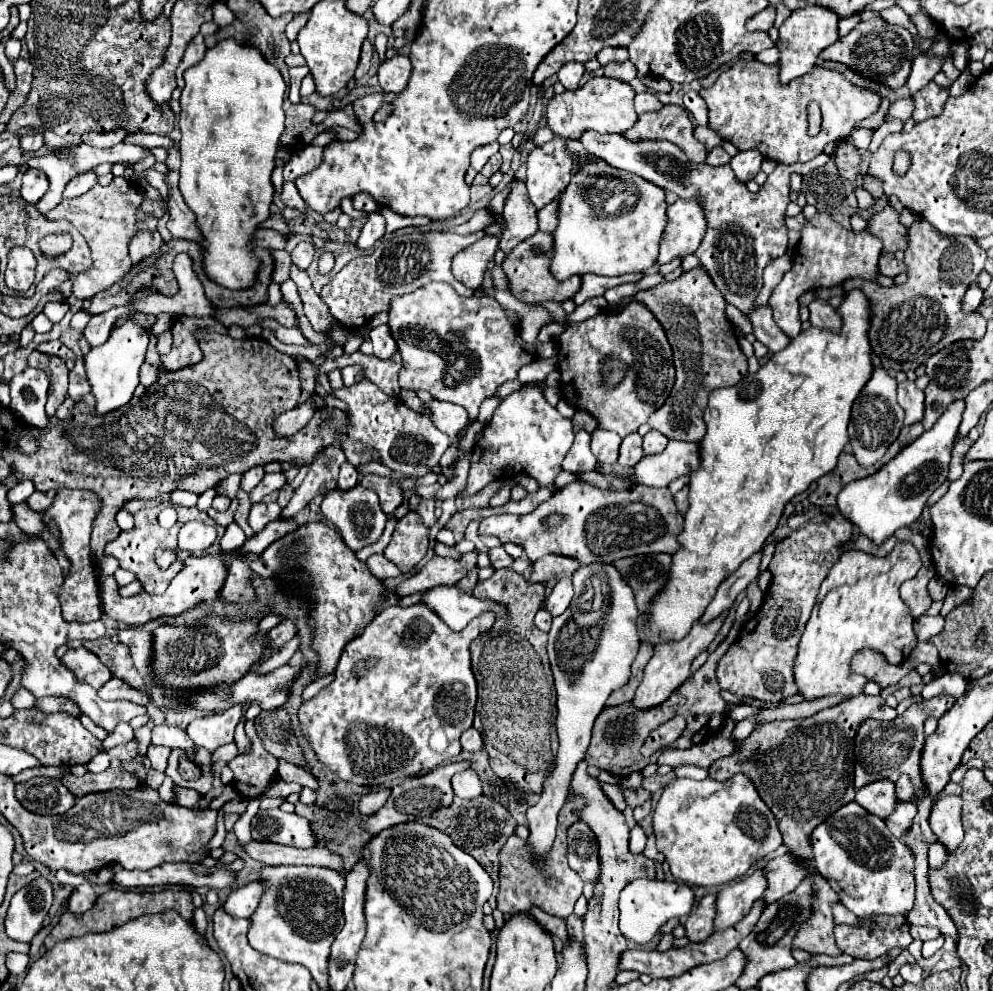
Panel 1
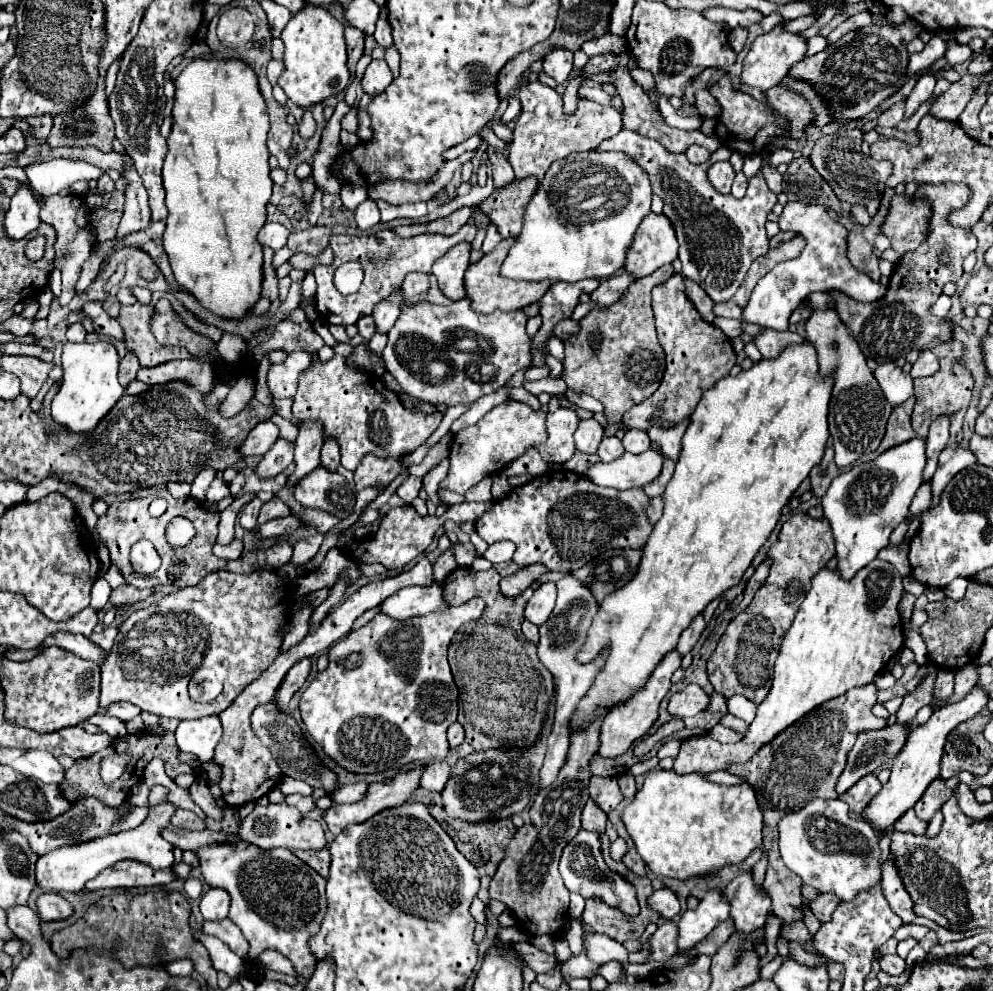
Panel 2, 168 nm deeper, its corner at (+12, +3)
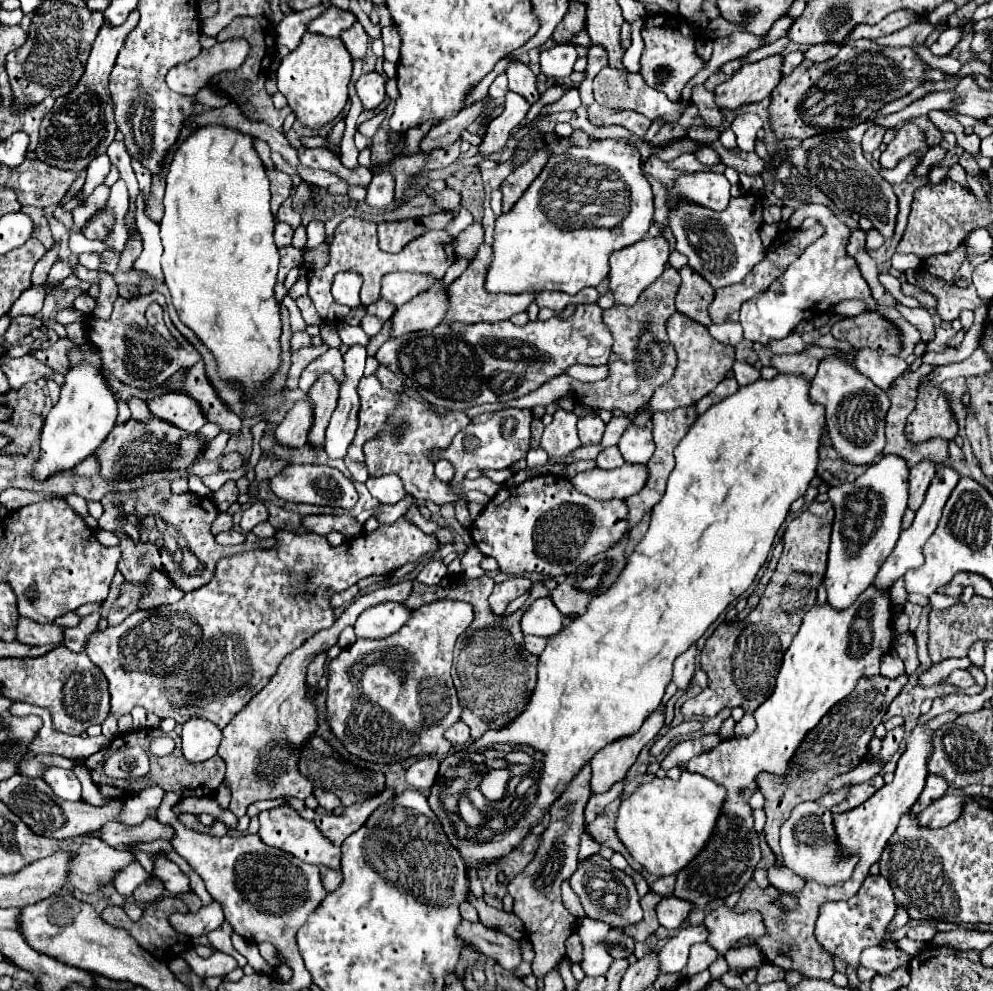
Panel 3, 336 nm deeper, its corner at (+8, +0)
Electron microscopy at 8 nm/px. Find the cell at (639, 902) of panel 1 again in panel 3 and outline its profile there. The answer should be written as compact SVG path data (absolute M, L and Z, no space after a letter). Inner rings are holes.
M663 897L657 905L657 917L659 925L667 929L677 929L687 919L687 915L693 911L693 905L689 901L677 899L677 897Z

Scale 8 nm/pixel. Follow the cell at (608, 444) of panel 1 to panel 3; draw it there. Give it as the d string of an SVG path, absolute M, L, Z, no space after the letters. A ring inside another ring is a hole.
M585 415L585 417L579 417L577 431L579 431L579 439L583 445L597 445L601 443L605 423L597 415Z

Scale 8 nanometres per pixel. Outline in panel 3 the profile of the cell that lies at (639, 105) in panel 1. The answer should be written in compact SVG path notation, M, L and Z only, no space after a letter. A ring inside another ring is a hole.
M571 89L567 93L561 95L559 101L551 103L551 105L545 105L541 111L539 111L539 117L545 117L549 113L555 113L555 111L575 111L579 107L579 91L577 89Z

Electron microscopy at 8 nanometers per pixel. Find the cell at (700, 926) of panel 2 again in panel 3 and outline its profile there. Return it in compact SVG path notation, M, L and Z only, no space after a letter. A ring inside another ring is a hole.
M703 925L685 927L675 937L671 937L659 951L659 973L679 973L687 965L689 947L703 943L707 939L707 929Z

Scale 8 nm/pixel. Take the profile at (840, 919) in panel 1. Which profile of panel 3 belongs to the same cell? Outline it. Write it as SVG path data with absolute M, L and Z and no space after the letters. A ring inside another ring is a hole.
M773 863L767 871L769 871L769 883L773 887L777 887L777 889L783 889L783 891L799 891L805 885L805 881L797 873L793 873L787 867L781 867L777 863Z

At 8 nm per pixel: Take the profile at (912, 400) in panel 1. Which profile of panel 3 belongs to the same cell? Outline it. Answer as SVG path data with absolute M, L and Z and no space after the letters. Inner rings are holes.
M869 347L857 351L855 363L857 369L883 391L889 391L891 383L907 371L907 363L903 359L893 355L881 355Z

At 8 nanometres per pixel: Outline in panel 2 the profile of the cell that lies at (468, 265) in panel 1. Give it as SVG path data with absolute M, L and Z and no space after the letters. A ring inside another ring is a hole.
M461 242L433 264L431 272L437 278L437 284L441 292L451 300L461 300L465 296L465 268L471 264L469 256L471 244Z

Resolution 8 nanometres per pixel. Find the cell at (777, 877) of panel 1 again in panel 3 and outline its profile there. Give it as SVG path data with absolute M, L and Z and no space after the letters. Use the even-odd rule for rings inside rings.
M717 905L703 919L707 927L707 943L719 953L725 955L737 939L759 939L765 935L765 925L757 911L735 913L733 909L725 909L725 905Z

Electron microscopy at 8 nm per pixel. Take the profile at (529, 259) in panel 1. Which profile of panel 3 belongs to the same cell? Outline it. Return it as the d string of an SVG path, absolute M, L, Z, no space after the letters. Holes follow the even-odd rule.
M483 243L475 255L475 259L469 263L469 267L463 271L463 275L459 279L455 279L449 287L447 287L447 299L449 299L449 309L445 313L443 323L479 323L479 321L489 321L489 323L497 323L497 321L507 321L511 315L521 313L529 307L529 303L535 299L533 293L521 293L521 295L491 295L485 291L485 271L489 267L493 253L491 253L491 245Z

